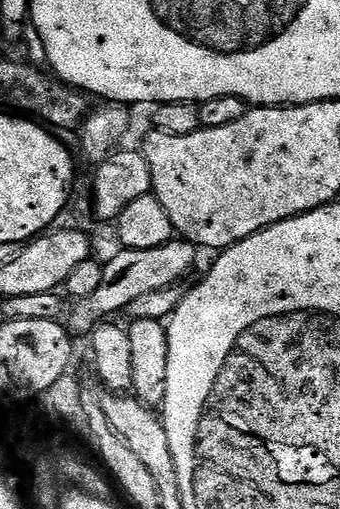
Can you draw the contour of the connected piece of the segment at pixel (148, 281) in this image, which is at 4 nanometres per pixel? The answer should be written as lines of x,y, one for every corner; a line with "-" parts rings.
185,238
169,240
164,246
156,246
152,250
132,250
122,248
102,264
102,277
96,294
88,294
88,298
80,298
68,308
68,328
75,337
89,337
90,333
103,323
113,312
121,313
132,302
132,298
140,298
140,294
152,294
152,290
171,288
173,284
185,281
185,276
194,268
195,245

